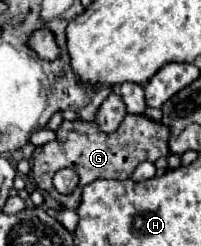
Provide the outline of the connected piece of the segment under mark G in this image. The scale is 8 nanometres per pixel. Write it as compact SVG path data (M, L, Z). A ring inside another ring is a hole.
M126 115L122 125L114 133L104 133L96 123L88 123L88 121L80 121L80 119L62 121L56 131L56 139L50 141L48 145L44 145L42 149L38 149L34 165L32 165L32 175L34 175L34 181L40 191L50 193L50 197L54 197L66 209L76 211L76 207L82 201L82 189L86 185L90 185L92 181L96 181L96 179L124 181L130 177L130 173L136 169L138 163L156 159L156 155L166 157L168 153L170 153L168 127L162 123L150 121L144 115ZM64 167L70 167L80 175L80 183L74 189L74 193L70 193L70 195L56 193L56 189L52 185L54 173Z

